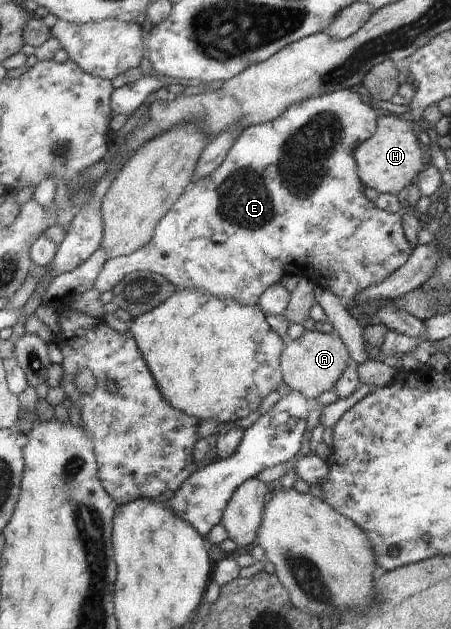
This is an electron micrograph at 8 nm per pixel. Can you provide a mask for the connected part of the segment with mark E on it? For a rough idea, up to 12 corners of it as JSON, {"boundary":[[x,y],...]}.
{"boundary":[[358,90],[245,129],[150,243],[151,271],[257,306],[288,276],[352,302],[406,264],[361,194]]}

